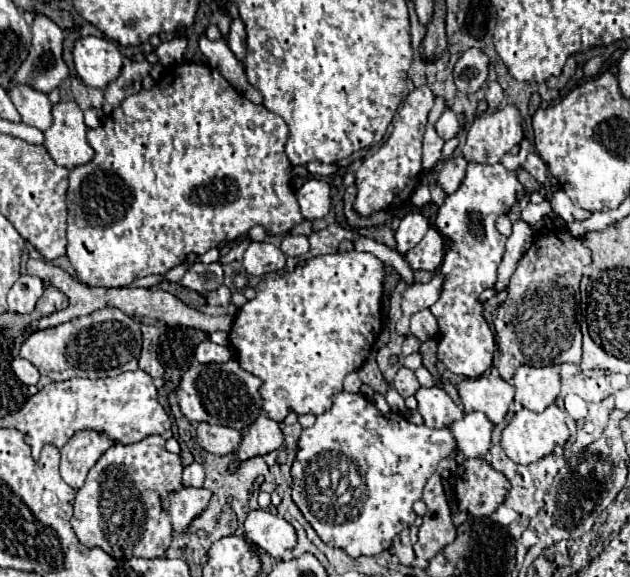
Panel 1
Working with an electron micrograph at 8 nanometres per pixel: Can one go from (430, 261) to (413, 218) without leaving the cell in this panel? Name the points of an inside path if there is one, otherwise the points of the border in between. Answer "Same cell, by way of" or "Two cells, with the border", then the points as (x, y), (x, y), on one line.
Two cells, with the border (404, 257), (408, 251), (411, 251), (420, 243), (430, 228)

